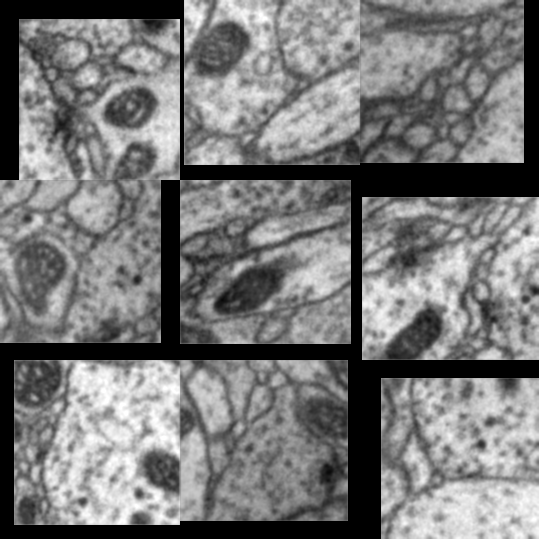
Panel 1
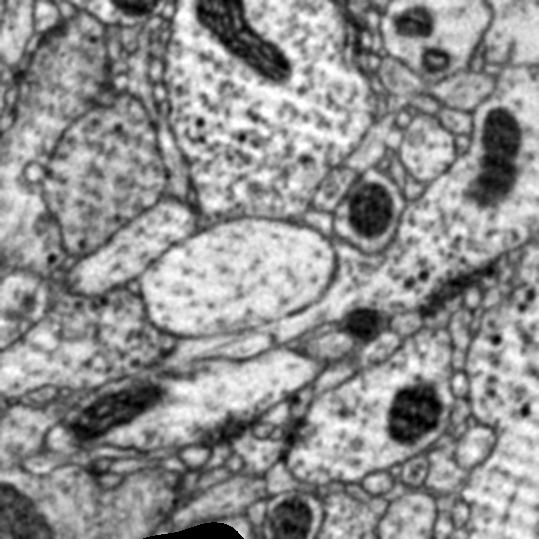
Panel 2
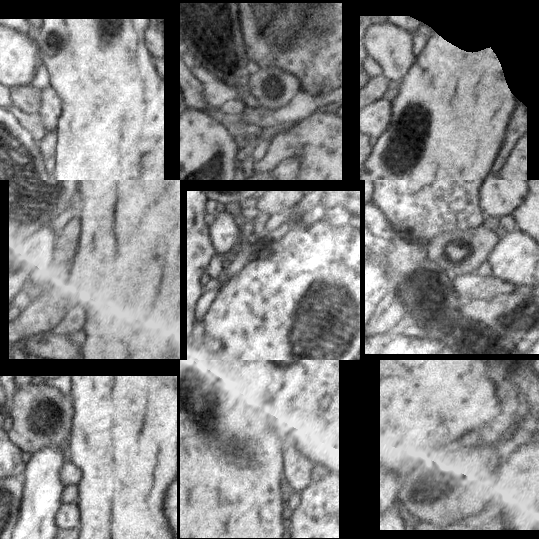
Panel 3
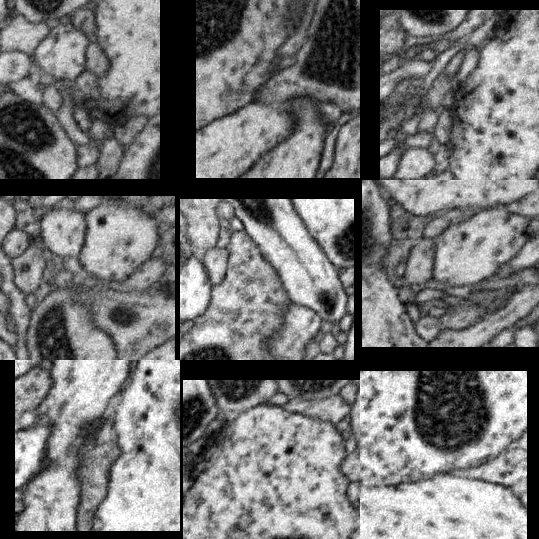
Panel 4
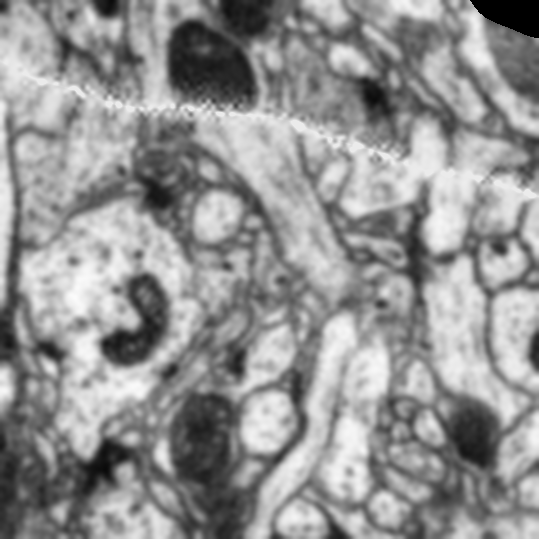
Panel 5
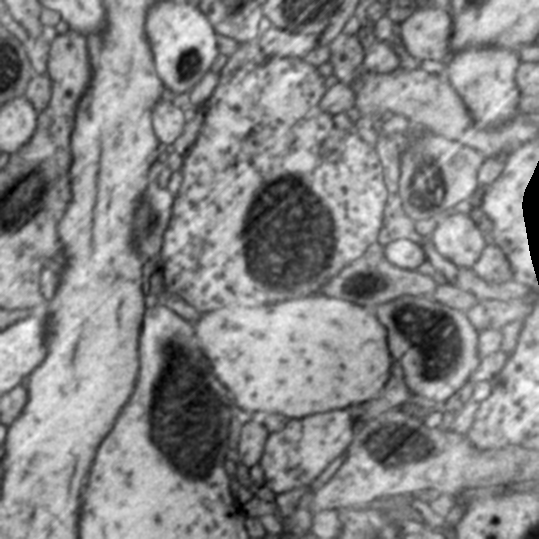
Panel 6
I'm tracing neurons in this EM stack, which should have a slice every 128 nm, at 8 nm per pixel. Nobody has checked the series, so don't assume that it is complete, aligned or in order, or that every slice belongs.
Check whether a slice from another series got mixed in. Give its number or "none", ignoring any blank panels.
5

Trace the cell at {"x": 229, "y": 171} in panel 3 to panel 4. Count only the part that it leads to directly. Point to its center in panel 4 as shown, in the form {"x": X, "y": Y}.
{"x": 340, "y": 208}

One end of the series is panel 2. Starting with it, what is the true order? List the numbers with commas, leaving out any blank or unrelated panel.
2, 1, 4, 6, 3

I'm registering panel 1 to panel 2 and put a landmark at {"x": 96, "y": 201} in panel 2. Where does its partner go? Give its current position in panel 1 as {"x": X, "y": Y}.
{"x": 320, "y": 44}

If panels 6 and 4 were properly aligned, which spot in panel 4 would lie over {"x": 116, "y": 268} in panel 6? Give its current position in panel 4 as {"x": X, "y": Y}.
{"x": 307, "y": 80}

